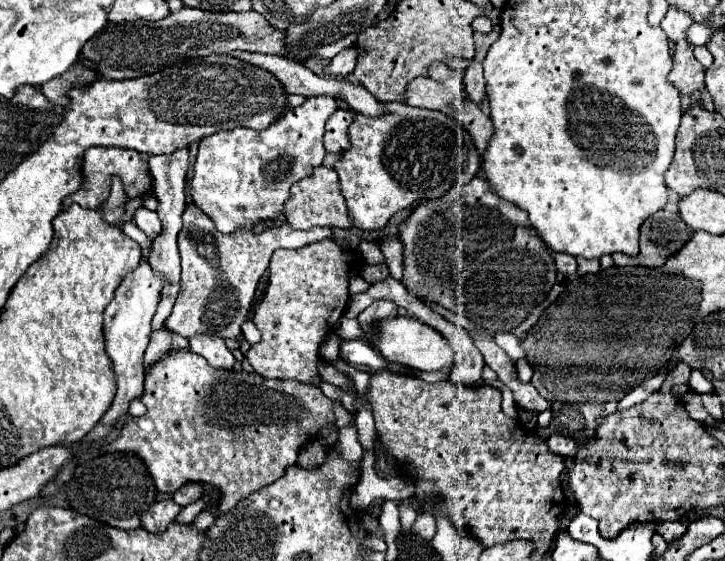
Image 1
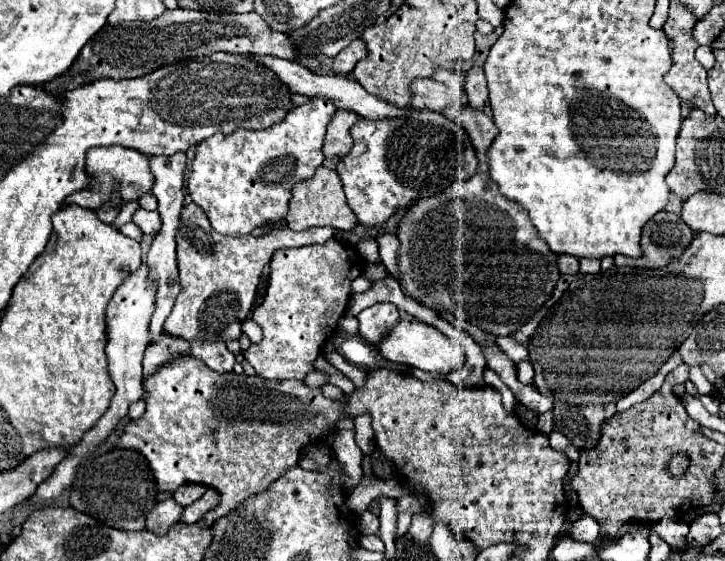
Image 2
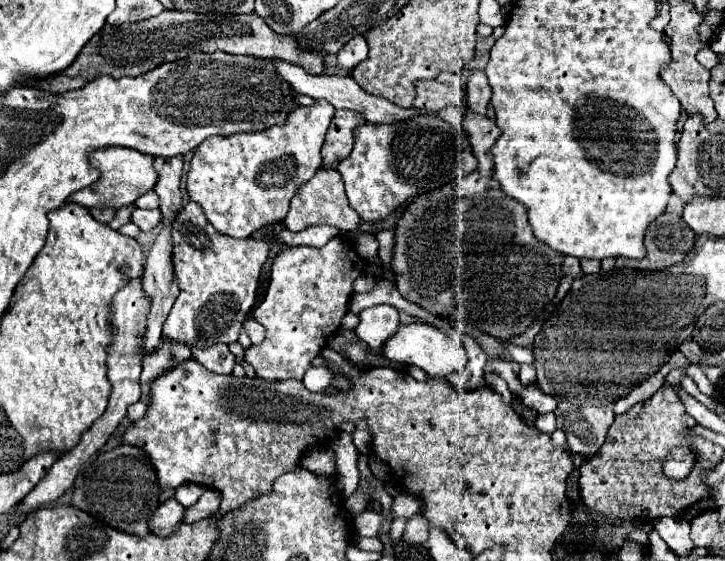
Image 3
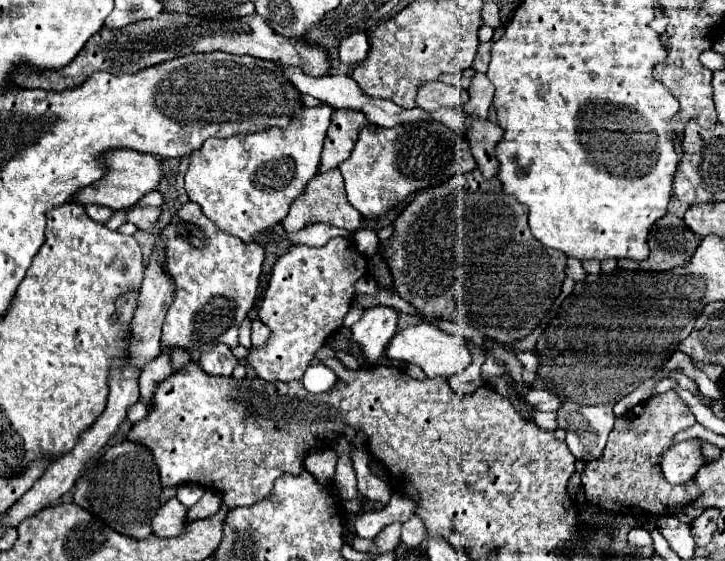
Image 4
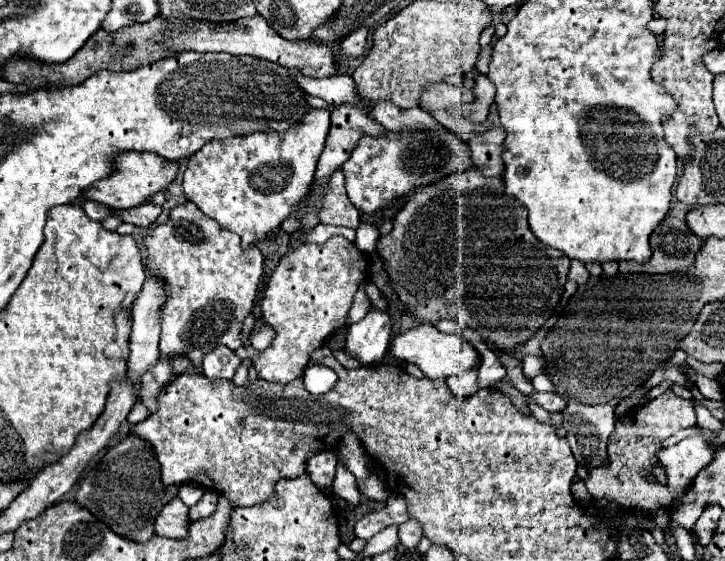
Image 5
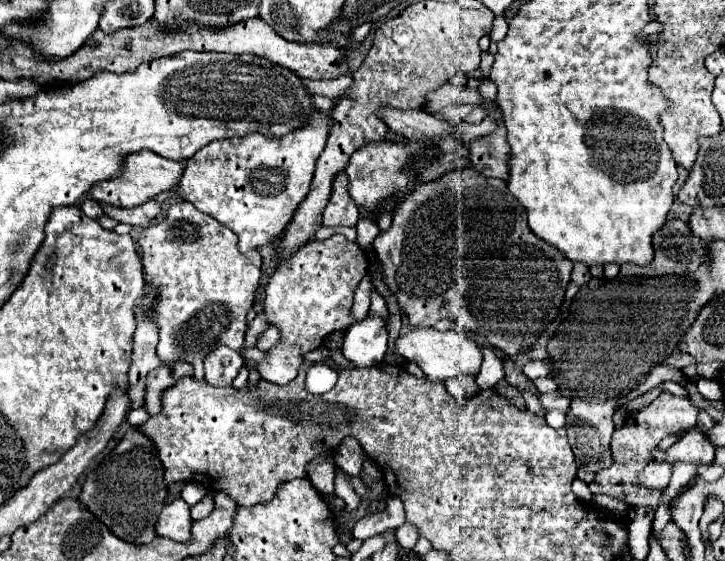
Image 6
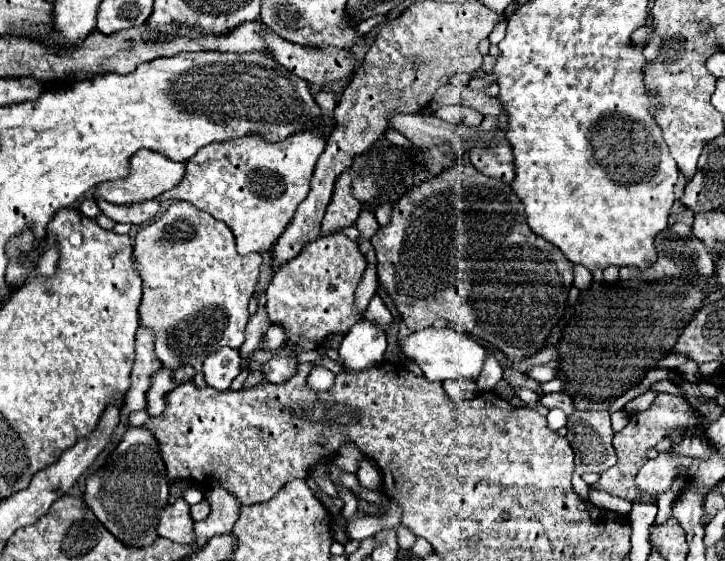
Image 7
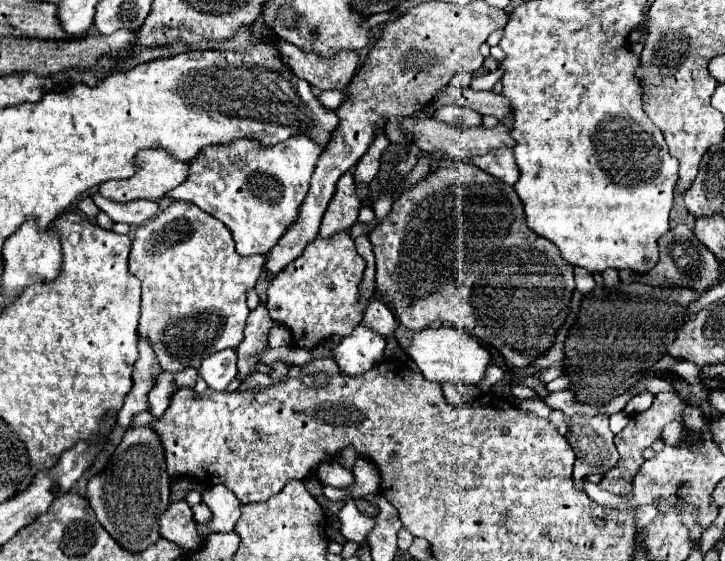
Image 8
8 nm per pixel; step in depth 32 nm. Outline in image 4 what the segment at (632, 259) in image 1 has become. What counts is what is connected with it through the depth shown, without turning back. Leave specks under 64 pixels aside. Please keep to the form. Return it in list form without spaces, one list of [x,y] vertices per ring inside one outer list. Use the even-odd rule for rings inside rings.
[[[666,214],[648,232],[650,256],[642,262],[618,260],[618,268],[662,272],[684,266],[688,256],[694,252],[698,240],[700,236],[696,236],[682,218],[678,218],[676,214]]]

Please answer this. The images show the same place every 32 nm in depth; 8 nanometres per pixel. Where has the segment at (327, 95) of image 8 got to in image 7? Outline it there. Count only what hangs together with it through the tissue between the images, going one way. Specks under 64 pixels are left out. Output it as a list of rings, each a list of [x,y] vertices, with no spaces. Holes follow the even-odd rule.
[[[318,92],[318,94],[314,94],[314,100],[316,100],[316,104],[320,104],[322,112],[332,112],[338,102],[338,96],[324,96],[322,92]]]

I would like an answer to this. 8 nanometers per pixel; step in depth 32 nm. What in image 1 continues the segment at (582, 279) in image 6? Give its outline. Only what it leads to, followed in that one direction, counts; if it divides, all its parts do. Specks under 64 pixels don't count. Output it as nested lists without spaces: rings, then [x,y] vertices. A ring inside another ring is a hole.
[[[548,248],[550,250],[550,254],[552,254],[552,258],[554,258],[554,262],[556,262],[556,268],[558,268],[558,272],[564,272],[564,274],[574,274],[576,272],[576,260],[574,260],[574,256],[568,256],[568,254],[560,254],[560,252],[554,252],[552,248]]]

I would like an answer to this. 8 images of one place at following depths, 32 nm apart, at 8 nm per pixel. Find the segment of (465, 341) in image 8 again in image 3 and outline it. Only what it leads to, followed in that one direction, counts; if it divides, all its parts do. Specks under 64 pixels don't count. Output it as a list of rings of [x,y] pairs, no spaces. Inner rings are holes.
[[[424,322],[400,324],[398,330],[384,342],[382,356],[386,356],[392,362],[418,366],[432,378],[434,376],[450,376],[452,372],[462,370],[466,366],[466,362],[468,362],[466,350],[464,350],[464,346],[460,342],[454,342],[444,332],[440,332],[438,328],[434,328],[432,324],[424,324]]]

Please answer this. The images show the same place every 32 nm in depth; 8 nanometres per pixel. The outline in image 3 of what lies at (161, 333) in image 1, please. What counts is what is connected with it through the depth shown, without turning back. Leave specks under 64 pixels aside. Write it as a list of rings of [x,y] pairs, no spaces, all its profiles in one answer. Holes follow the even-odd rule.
[[[160,340],[160,344],[148,352],[144,356],[144,362],[142,362],[142,378],[140,378],[140,384],[142,384],[142,400],[148,398],[148,382],[152,378],[156,378],[156,374],[160,374],[162,370],[168,370],[172,364],[178,364],[182,360],[188,360],[192,356],[188,344],[182,344],[182,342],[176,342],[176,340]]]

